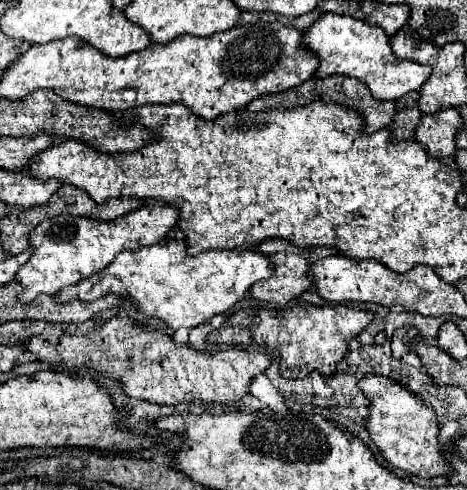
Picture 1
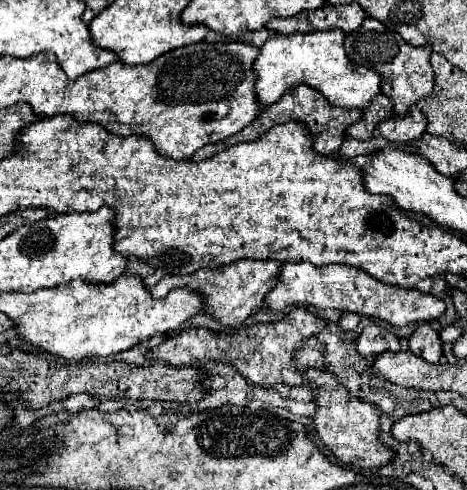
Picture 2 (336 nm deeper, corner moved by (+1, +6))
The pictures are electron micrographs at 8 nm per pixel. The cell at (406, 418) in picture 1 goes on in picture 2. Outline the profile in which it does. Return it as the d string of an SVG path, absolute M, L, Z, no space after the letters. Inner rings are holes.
M309 368L307 378L317 388L317 414L313 416L317 434L339 462L355 468L381 468L395 460L395 450L385 446L379 438L383 414L379 406L373 406L373 402L361 402L361 398L353 398L349 390L345 390L345 386L341 386L327 370L321 372L317 368Z

